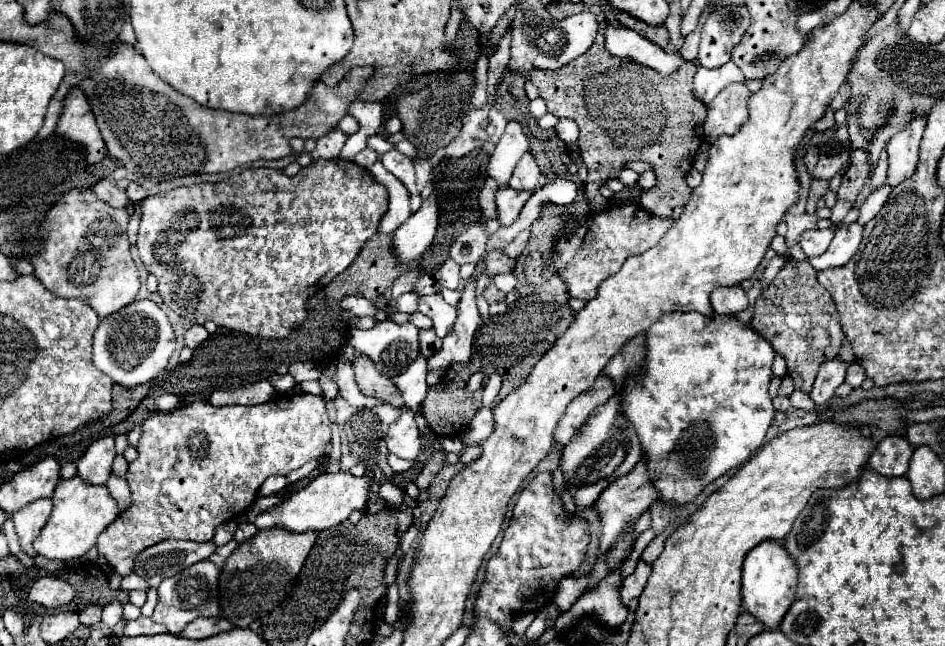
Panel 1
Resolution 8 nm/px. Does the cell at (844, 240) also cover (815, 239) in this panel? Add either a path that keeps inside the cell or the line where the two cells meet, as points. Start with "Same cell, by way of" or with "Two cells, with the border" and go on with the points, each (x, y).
Two cells, with the border (802, 254), (807, 257), (824, 254), (834, 239), (835, 229)

